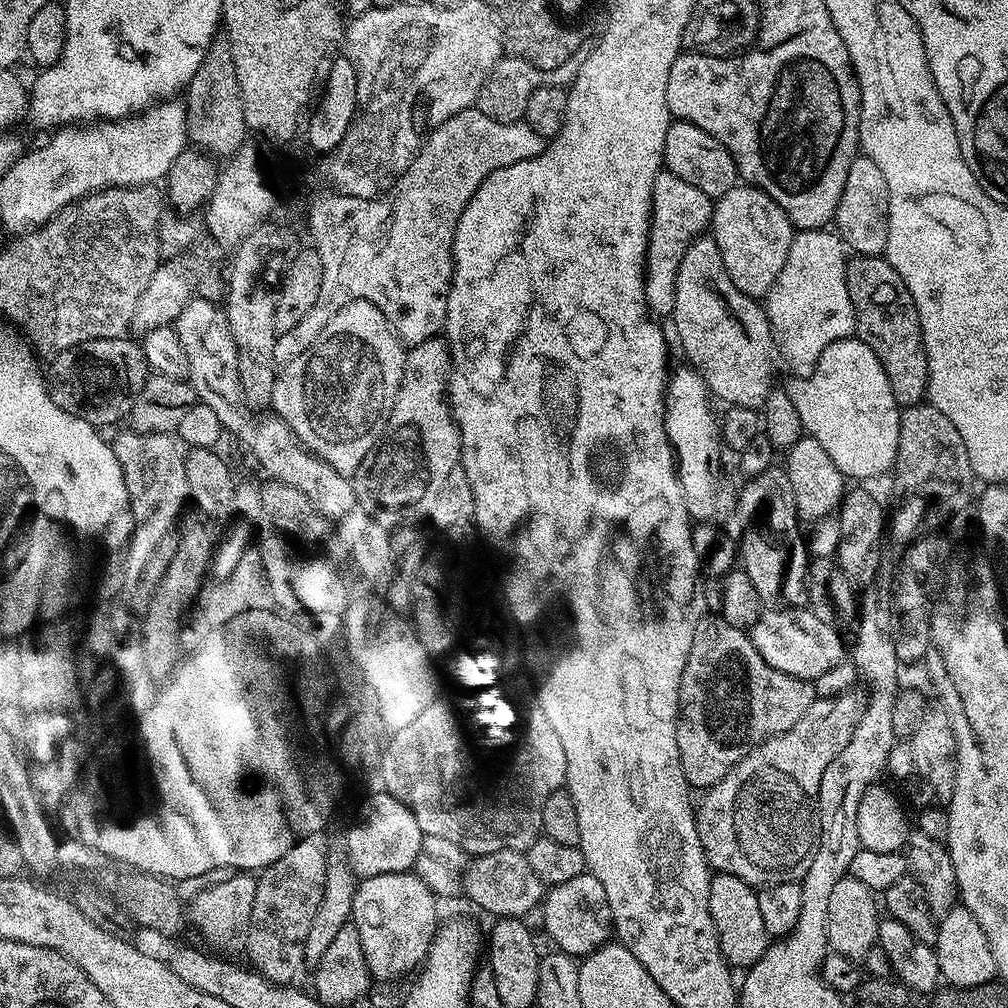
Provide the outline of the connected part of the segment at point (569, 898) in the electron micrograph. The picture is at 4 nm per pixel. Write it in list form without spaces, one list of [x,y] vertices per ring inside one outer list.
[[[584,871],[578,878],[570,878],[570,882],[553,884],[547,889],[542,901],[544,908],[544,928],[559,951],[567,956],[583,958],[596,948],[609,943],[613,935],[610,902],[606,898],[606,890],[602,890],[602,882],[594,878],[589,871]]]

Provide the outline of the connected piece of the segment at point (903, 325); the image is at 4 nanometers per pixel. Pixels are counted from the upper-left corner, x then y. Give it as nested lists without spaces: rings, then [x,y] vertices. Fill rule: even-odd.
[[[856,254],[845,263],[844,269],[846,270],[846,290],[850,290],[850,302],[854,306],[855,335],[863,344],[870,346],[874,354],[878,354],[878,362],[882,362],[882,370],[886,370],[886,378],[890,378],[894,398],[901,409],[915,408],[928,395],[928,355],[924,349],[918,310],[914,306],[914,298],[906,282],[902,282],[898,270],[894,270],[894,266],[890,266],[890,262],[884,256]]]

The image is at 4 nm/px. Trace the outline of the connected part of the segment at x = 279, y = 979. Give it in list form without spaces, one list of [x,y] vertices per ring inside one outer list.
[[[308,836],[259,873],[254,910],[250,910],[250,926],[242,944],[248,947],[247,963],[272,984],[291,985],[300,968],[305,967],[306,934],[314,922],[318,902],[322,902],[327,865],[328,852],[323,842]]]

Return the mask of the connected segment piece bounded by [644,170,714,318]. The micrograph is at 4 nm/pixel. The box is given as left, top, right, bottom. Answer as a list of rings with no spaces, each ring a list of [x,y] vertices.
[[[662,170],[654,178],[648,253],[644,256],[644,293],[649,309],[657,317],[671,317],[678,282],[678,266],[682,266],[682,258],[690,245],[699,236],[705,235],[706,229],[711,225],[713,203],[713,197],[702,194],[702,190],[690,186],[690,182],[683,178],[678,178],[678,174]]]

